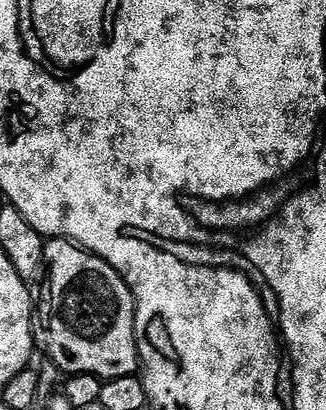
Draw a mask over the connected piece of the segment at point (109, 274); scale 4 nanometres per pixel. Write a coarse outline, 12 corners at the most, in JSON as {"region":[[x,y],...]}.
{"region":[[45,243],[34,335],[64,374],[137,375],[136,299],[101,256]]}

